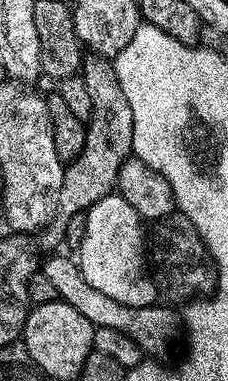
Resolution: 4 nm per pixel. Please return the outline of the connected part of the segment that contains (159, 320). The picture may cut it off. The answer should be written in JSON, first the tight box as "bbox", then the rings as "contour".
{"bbox":[41,254,181,358],"contour":[[[51,254],[47,261],[42,261],[41,270],[45,274],[45,278],[49,278],[49,283],[53,285],[53,290],[57,290],[59,299],[64,300],[69,306],[73,306],[73,310],[77,310],[77,314],[85,314],[85,318],[89,318],[89,322],[96,328],[108,328],[109,330],[117,330],[121,334],[125,334],[129,338],[133,338],[133,342],[137,342],[137,346],[144,354],[151,358],[163,358],[167,351],[175,344],[175,339],[181,336],[181,316],[178,311],[174,312],[174,307],[163,306],[167,308],[159,308],[155,304],[149,306],[125,306],[122,302],[116,302],[114,298],[108,298],[107,295],[101,294],[101,290],[93,290],[93,286],[89,286],[89,282],[85,282],[85,278],[81,274],[78,263],[74,259],[71,260],[67,256],[55,256],[59,254]]]}

